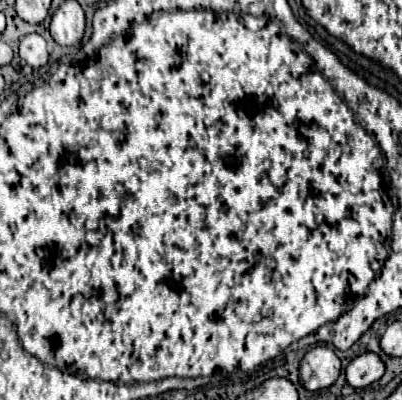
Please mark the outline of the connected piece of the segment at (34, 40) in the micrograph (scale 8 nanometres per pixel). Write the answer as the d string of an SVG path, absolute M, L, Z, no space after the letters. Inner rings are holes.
M27 34L21 44L19 44L19 56L31 66L31 68L41 68L49 60L47 52L47 42L39 34Z

